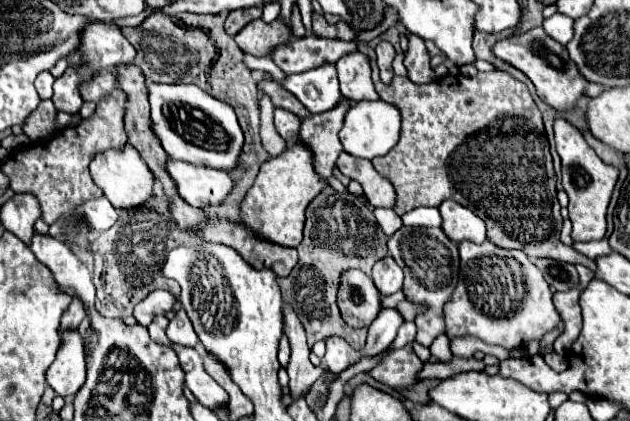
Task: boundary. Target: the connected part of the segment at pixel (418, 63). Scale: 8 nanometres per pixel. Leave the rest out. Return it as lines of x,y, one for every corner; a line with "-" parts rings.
409,35
409,47
405,51
405,67
409,71
409,79
415,83
429,83
435,81
435,73
429,67
429,53
425,49
423,39
417,35

